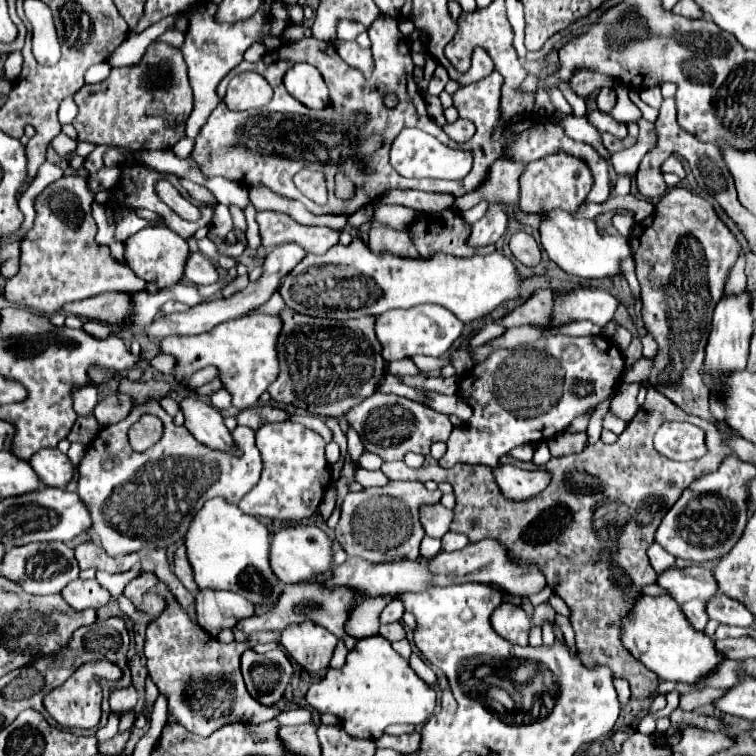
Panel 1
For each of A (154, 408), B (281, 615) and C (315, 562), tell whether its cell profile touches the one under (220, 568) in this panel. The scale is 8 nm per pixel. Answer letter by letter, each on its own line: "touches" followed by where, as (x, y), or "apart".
A: touches (201, 508)
B: touches (280, 595)
C: touches (270, 563)

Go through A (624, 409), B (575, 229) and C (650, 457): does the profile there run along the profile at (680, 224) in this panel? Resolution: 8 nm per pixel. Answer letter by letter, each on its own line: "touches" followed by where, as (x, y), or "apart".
A: touches (630, 382)
B: touches (630, 247)
C: touches (673, 401)

